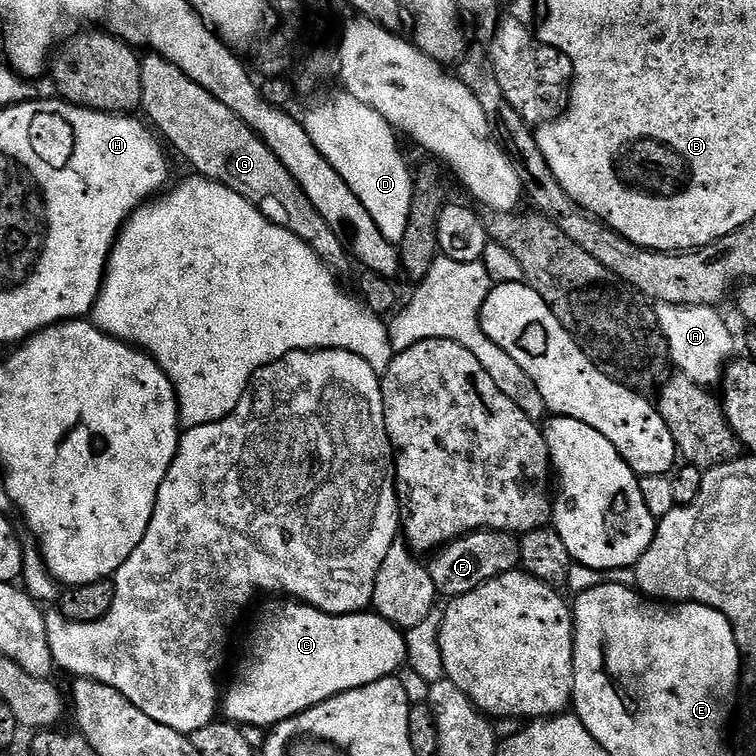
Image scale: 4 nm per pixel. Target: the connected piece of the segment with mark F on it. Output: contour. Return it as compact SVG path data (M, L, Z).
M470 532L436 549L431 553L426 567L441 597L455 598L470 594L470 590L478 590L478 586L520 568L520 541L511 532Z

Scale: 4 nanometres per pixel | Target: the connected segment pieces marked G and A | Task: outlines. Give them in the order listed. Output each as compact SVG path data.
M148 54L148 57L140 60L140 81L142 82L140 108L145 112L143 115L147 123L163 137L173 153L176 151L196 171L193 173L197 177L213 180L234 190L234 194L242 194L242 198L246 198L246 202L255 206L267 220L302 238L302 242L306 242L306 246L310 246L310 250L314 250L314 254L318 254L321 262L332 269L333 273L341 274L340 272L347 270L350 257L342 246L338 234L334 234L334 230L326 226L326 218L322 218L322 214L314 210L314 205L310 203L310 198L306 198L302 186L294 182L290 170L282 166L282 162L272 153L270 146L266 146L264 139L249 124L242 122L242 118L238 118L238 114L230 110L230 106L222 106L222 102L218 102L218 98L214 98L210 90L198 86L198 82L194 82L177 64L172 64L166 58L155 54Z
M661 304L656 308L658 326L668 343L668 354L675 371L690 378L695 384L711 389L721 383L724 369L733 359L736 340L728 324L716 313L715 307L686 306L685 304Z

